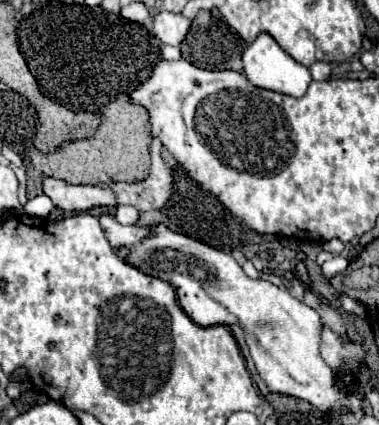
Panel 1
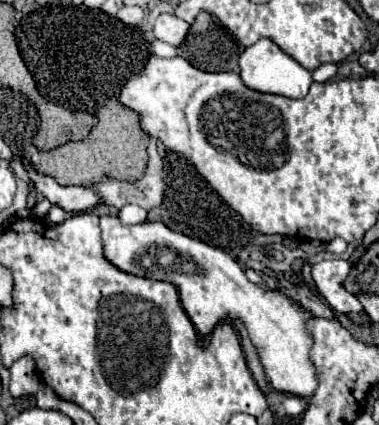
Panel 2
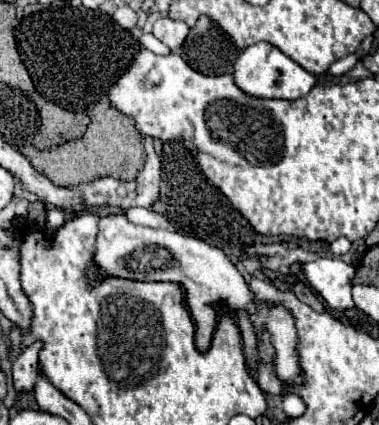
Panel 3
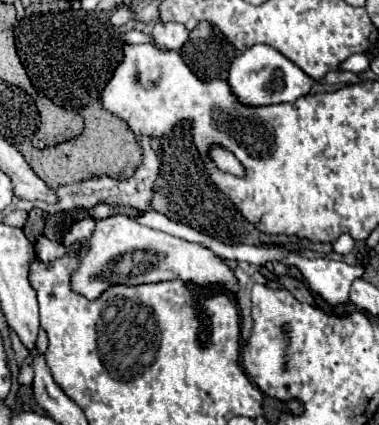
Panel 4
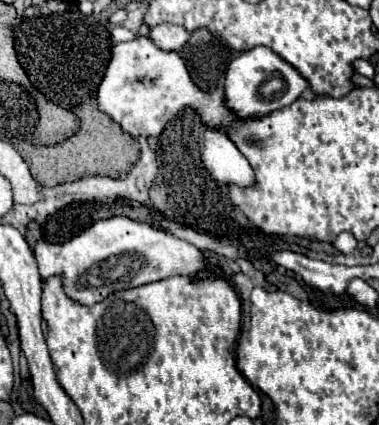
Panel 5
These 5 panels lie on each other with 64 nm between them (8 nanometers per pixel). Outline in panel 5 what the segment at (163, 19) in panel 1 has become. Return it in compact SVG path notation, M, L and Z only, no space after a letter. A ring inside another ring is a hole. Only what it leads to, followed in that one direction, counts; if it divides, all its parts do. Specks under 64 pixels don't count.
M160 24L150 30L150 40L160 50L180 50L188 42L190 34L178 24Z

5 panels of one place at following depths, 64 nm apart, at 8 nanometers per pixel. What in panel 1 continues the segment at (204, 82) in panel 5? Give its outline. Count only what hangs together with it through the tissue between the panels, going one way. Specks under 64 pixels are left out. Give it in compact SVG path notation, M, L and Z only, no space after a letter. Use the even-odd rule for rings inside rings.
M200 10L192 20L190 32L180 44L182 58L206 70L236 70L242 72L242 44L236 34L222 28L212 12Z

